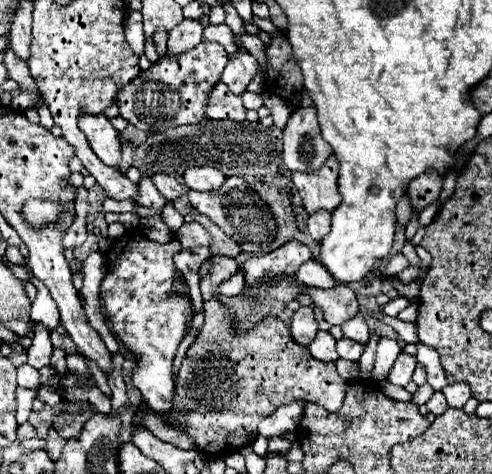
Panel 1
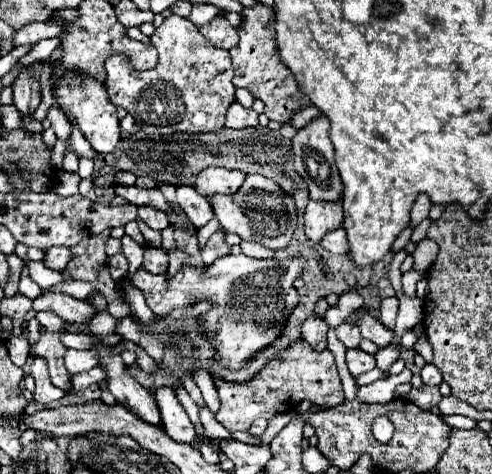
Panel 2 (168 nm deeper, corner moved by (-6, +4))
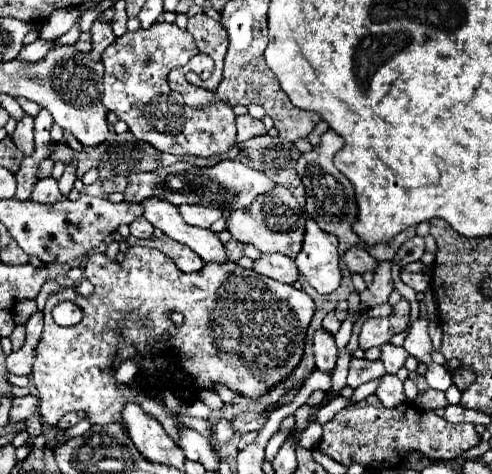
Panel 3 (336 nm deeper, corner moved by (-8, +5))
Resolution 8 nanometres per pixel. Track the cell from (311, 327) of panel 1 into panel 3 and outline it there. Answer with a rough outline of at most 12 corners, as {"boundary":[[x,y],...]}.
{"boundary":[[326,330],[314,336],[316,368],[330,374],[338,348]]}

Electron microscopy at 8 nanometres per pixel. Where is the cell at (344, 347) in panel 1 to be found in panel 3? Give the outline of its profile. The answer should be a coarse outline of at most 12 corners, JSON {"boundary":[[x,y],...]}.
{"boundary":[[352,358],[346,386],[382,378],[386,374],[380,360]]}

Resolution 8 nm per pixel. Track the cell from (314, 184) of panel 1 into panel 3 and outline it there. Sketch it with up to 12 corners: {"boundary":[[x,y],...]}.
{"boundary":[[308,218],[298,272],[318,294],[342,282],[336,238]]}

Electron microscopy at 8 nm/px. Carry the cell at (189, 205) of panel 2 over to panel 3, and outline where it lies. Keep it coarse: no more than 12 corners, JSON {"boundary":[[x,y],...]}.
{"boundary":[[180,206],[186,224],[210,228],[222,216],[204,206]]}

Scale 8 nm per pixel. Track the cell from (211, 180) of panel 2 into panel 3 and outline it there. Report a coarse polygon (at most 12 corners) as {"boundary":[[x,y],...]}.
{"boundary":[[236,160],[130,174],[126,202],[248,208],[276,184]]}

